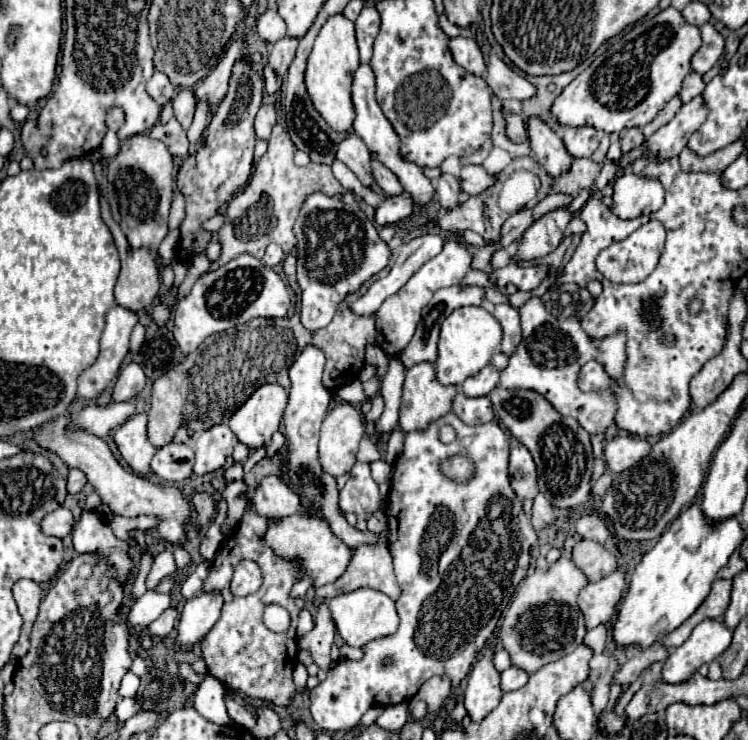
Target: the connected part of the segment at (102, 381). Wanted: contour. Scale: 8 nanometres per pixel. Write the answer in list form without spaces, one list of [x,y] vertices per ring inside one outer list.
[[[120,305],[112,307],[106,315],[106,327],[104,327],[104,333],[102,333],[102,339],[100,339],[100,355],[98,355],[98,361],[92,363],[90,367],[86,367],[80,377],[78,377],[78,393],[76,393],[76,399],[96,399],[108,385],[110,381],[118,375],[120,371],[120,365],[128,353],[128,345],[130,345],[130,333],[132,333],[132,327],[138,323],[138,315],[136,313],[130,313],[128,309],[122,309]]]

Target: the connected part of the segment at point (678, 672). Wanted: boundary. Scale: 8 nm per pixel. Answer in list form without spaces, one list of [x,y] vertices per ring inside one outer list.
[[[702,621],[692,635],[668,655],[662,667],[662,681],[672,685],[688,681],[704,663],[720,657],[730,641],[732,631],[726,629],[722,621]]]

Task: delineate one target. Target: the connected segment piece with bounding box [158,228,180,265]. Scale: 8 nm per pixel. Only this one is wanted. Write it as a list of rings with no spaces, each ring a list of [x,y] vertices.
[[[179,228],[174,229],[168,233],[164,241],[162,241],[162,246],[159,246],[158,253],[165,265],[170,265],[173,253],[176,248],[176,243],[179,241],[180,230]]]

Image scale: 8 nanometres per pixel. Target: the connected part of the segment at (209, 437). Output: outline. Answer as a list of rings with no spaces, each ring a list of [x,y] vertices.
[[[226,423],[214,425],[208,431],[204,431],[194,441],[194,451],[196,451],[194,473],[204,475],[204,473],[212,473],[220,469],[226,457],[232,455],[234,445],[236,445],[236,435]]]

